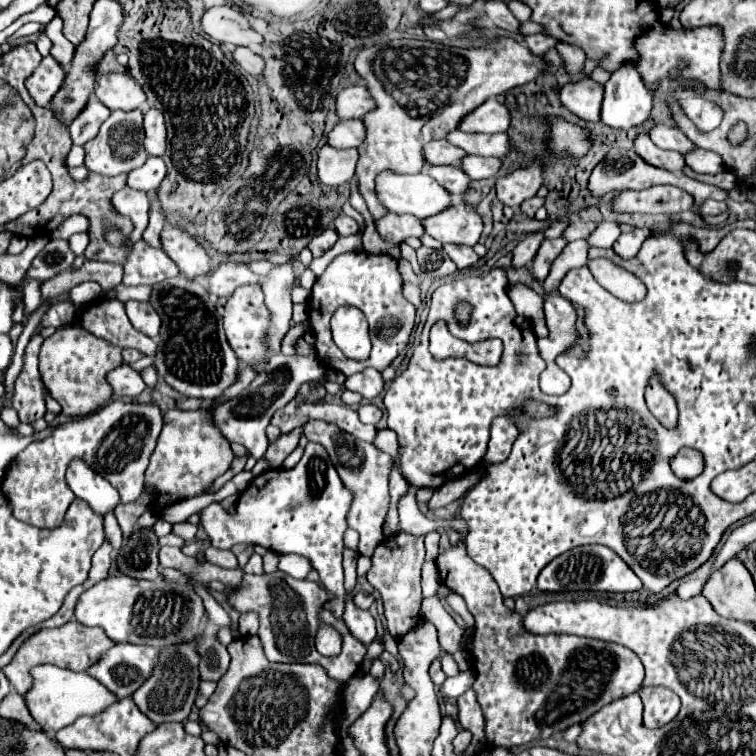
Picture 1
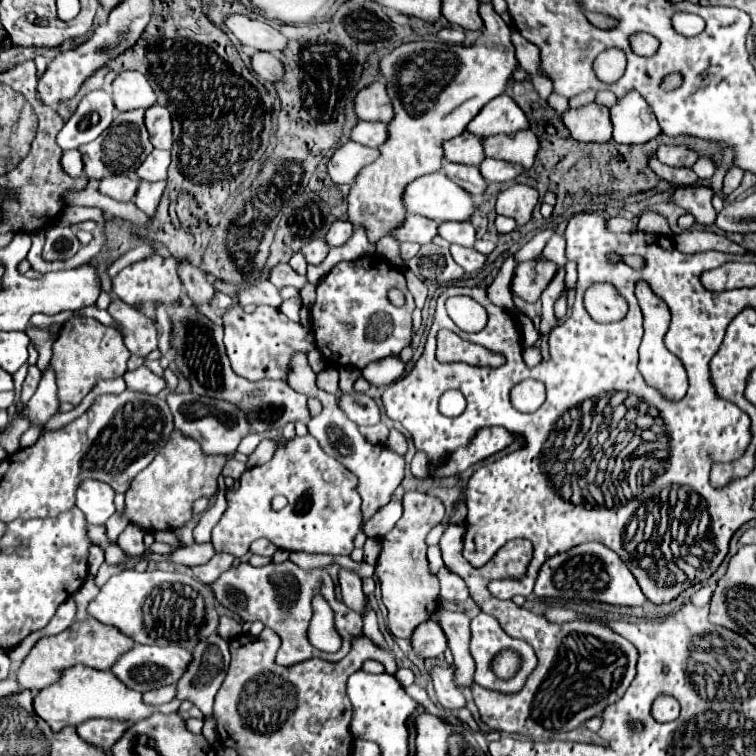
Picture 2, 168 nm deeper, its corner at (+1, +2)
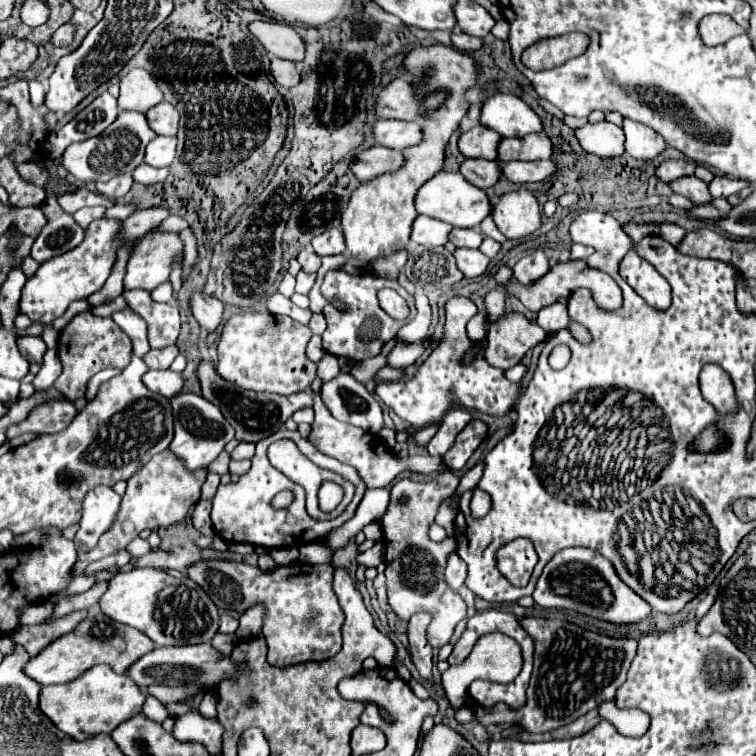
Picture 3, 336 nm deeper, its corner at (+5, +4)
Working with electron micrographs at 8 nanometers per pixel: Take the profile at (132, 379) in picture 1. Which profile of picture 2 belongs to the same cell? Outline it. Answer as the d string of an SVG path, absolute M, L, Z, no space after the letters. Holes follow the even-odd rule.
M140 366L136 370L126 370L124 382L128 390L144 392L144 394L160 394L166 388L166 380L152 374L146 366Z

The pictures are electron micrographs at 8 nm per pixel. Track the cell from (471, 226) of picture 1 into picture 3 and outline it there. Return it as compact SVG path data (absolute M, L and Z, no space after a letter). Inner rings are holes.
M454 228L450 234L450 240L456 244L456 248L480 248L484 236L480 230L462 230L462 228Z

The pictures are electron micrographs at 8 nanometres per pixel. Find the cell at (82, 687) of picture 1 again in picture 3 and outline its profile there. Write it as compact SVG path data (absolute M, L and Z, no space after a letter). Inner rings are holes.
M94 666L80 678L58 684L44 686L40 694L40 710L68 736L74 740L86 740L96 734L110 734L118 724L142 712L146 694L128 676L116 674L110 666Z

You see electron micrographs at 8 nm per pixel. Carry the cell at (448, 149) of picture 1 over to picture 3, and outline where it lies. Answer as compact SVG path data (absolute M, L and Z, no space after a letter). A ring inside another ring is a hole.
M476 124L472 130L464 132L458 140L458 148L466 158L486 158L494 160L498 156L498 144L500 144L498 132L492 128L482 128L482 124Z

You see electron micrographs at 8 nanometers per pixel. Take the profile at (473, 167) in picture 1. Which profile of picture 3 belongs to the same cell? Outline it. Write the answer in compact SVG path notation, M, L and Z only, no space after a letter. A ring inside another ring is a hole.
M536 160L536 162L506 162L502 164L504 176L514 184L542 182L544 178L556 174L554 160Z

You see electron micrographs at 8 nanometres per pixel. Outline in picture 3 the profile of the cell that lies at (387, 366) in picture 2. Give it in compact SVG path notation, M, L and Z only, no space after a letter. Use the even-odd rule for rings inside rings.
M398 342L392 348L392 352L388 354L388 364L394 368L408 368L424 354L424 350L426 350L426 346L422 342L414 342L414 344Z

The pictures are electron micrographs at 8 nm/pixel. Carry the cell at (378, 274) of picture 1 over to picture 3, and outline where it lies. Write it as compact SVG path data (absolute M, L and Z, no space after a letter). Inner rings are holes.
M328 272L324 282L322 282L322 296L332 300L332 298L338 298L342 300L348 310L346 312L338 312L334 310L334 306L324 306L324 318L326 318L326 332L322 334L322 340L324 340L324 350L328 354L334 354L334 356L348 356L356 362L360 360L366 360L366 358L372 358L376 356L384 342L392 340L396 336L396 332L404 326L404 322L400 320L392 320L380 306L378 306L378 298L376 298L376 292L382 290L382 288L394 288L402 294L402 298L406 298L408 306L410 306L410 316L416 314L416 306L414 306L414 296L410 296L398 282L392 282L392 280L384 280L384 278L378 278L374 274L360 274L360 276L350 276L346 272Z

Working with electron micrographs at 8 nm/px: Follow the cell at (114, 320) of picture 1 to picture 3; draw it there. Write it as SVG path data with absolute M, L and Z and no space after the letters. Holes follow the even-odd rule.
M126 290L124 298L128 306L148 322L148 341L151 349L166 348L176 342L180 334L180 314L176 306L154 302L148 290Z

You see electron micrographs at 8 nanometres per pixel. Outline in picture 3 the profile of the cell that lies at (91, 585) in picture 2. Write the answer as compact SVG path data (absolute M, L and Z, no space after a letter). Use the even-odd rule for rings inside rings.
M78 610L70 616L60 618L54 624L32 625L32 626L19 626L11 634L13 640L22 645L30 657L35 657L39 652L48 646L54 638L60 638L68 632L72 632L82 618L86 618L88 610Z

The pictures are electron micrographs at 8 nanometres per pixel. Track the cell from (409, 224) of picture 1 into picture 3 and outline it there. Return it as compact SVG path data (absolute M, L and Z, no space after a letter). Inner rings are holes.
M418 216L412 226L412 242L424 246L446 246L452 226L430 216Z

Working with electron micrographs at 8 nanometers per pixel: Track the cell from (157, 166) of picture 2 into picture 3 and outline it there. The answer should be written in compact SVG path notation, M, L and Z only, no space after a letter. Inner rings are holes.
M156 136L146 148L144 162L154 168L162 168L170 166L174 156L176 156L176 136Z

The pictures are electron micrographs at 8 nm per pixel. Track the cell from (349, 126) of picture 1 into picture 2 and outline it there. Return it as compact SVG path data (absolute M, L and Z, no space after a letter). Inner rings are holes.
M358 120L358 124L350 130L350 140L362 146L370 146L370 148L378 148L386 138L388 138L388 132L386 132L384 122Z

